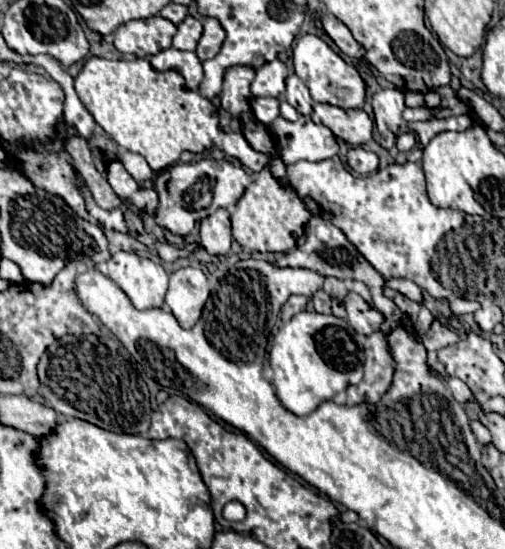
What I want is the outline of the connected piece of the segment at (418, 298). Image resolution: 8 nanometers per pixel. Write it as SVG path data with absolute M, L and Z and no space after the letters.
M389 279L387 285L399 293L403 293L405 297L409 297L411 301L415 303L423 303L423 291L413 283L413 281L407 281L407 279Z

